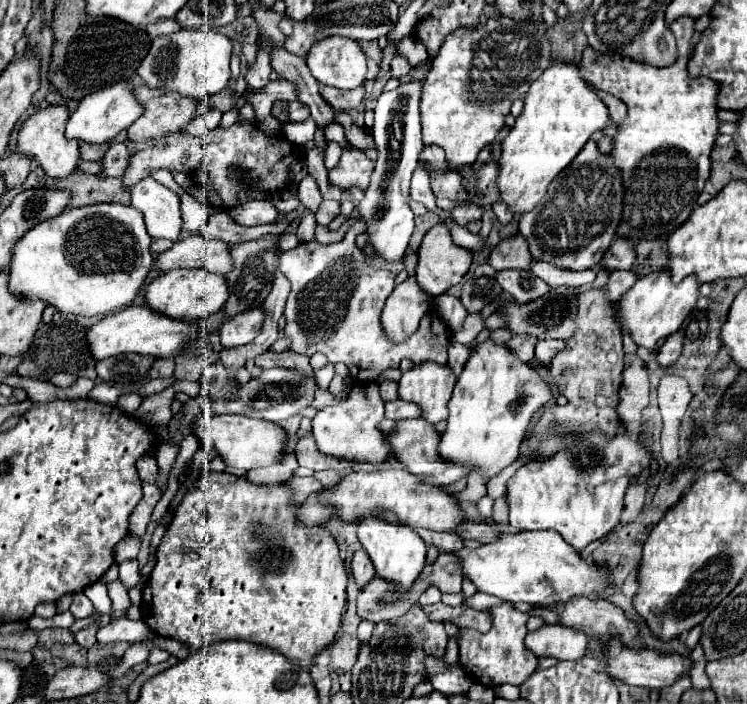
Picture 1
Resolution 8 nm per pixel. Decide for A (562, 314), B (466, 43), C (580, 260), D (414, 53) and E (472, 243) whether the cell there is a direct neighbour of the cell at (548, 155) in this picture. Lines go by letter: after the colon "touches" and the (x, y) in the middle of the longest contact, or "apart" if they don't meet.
A: apart
B: touches (537, 79)
C: touches (555, 177)
D: apart
E: apart

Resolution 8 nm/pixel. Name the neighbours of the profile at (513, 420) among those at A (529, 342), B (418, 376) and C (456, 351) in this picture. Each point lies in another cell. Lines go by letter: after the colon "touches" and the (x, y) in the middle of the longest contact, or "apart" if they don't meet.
A: touches (517, 355)
B: touches (450, 398)
C: touches (465, 362)

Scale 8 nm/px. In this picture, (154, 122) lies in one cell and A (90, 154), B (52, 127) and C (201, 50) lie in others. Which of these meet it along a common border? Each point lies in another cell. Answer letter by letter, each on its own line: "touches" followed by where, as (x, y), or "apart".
A: apart
B: apart
C: touches (175, 90)

